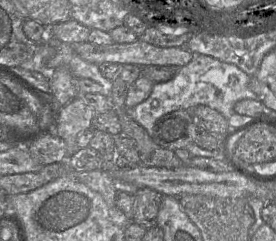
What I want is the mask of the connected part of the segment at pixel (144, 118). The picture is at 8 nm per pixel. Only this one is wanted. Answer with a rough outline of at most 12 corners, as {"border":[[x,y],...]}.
{"border":[[206,55],[154,83],[128,109],[147,132],[163,116],[205,105],[229,119],[258,99],[251,76]]}

